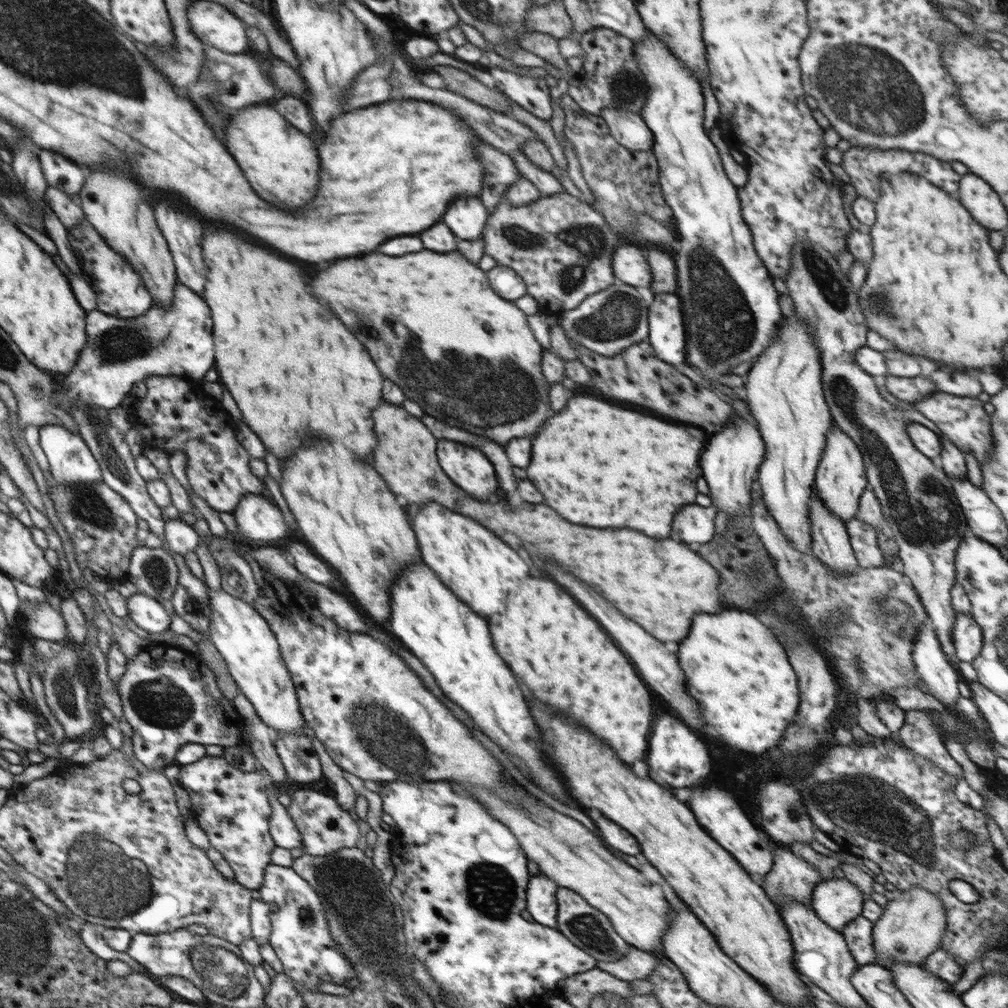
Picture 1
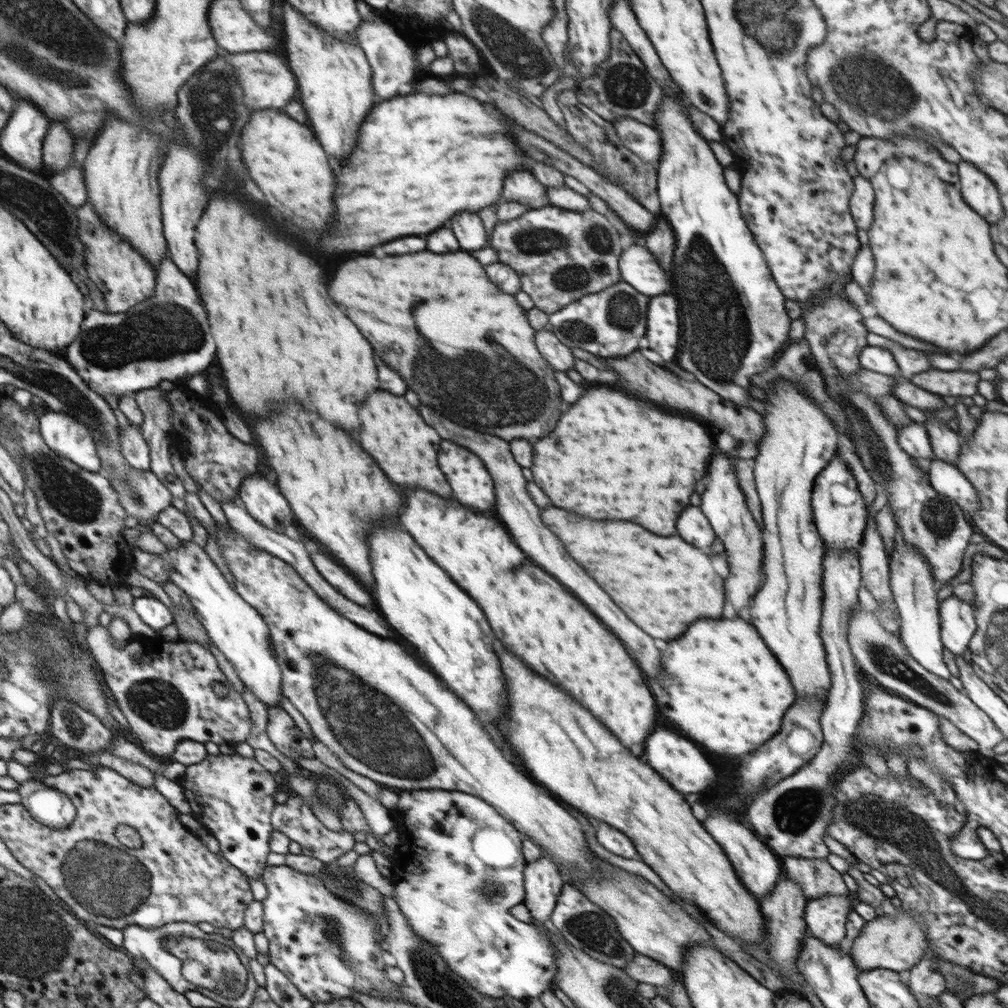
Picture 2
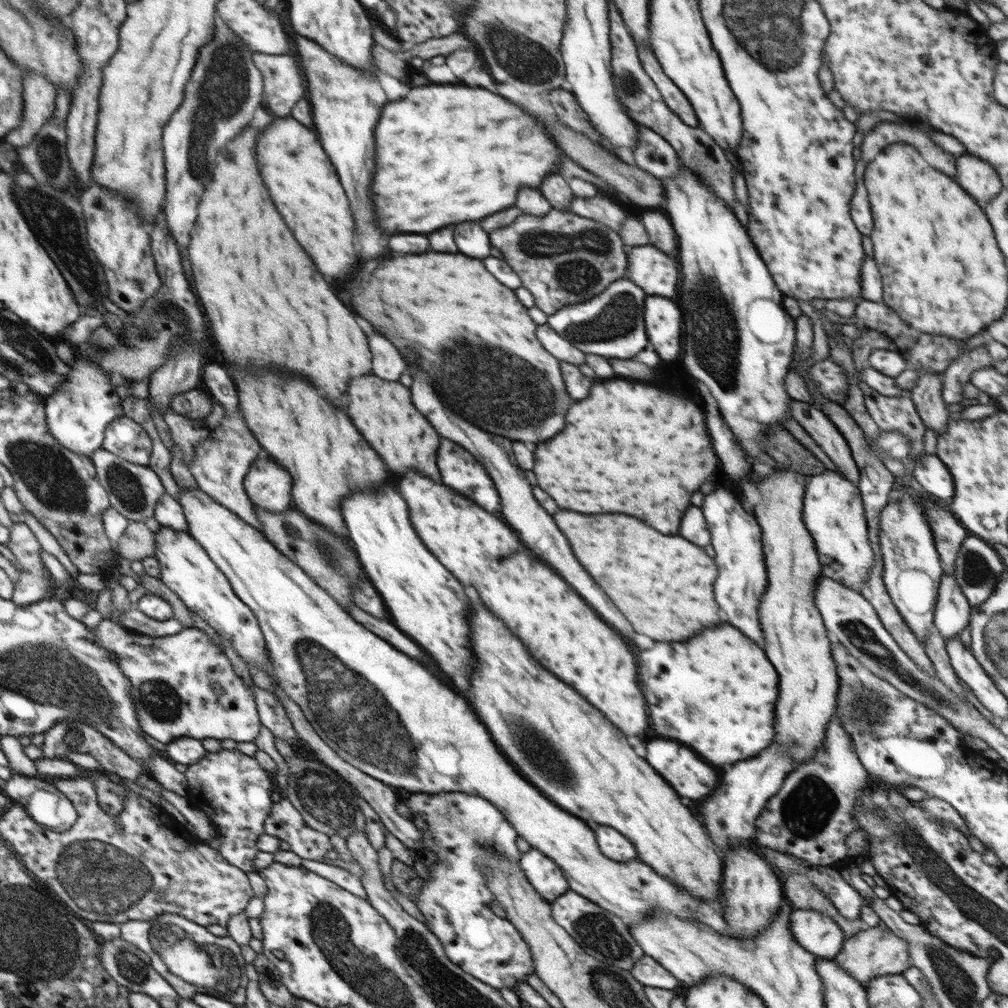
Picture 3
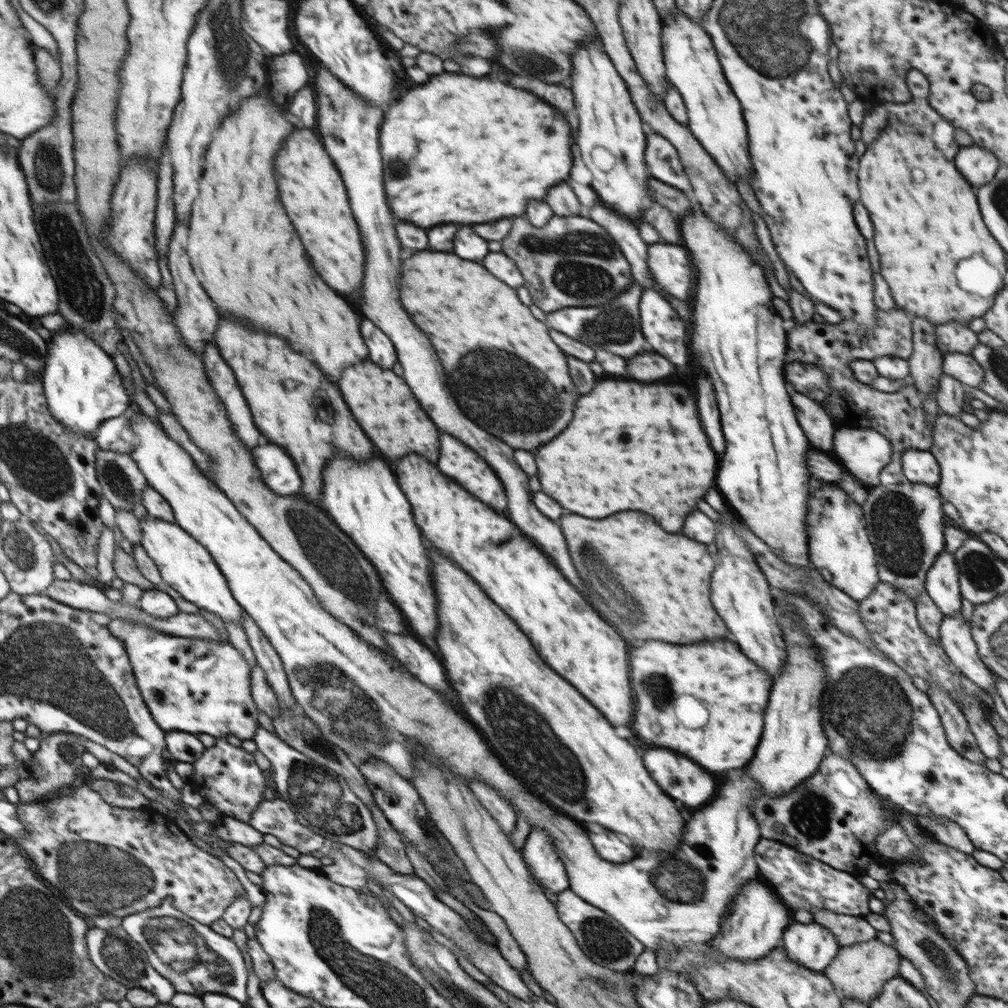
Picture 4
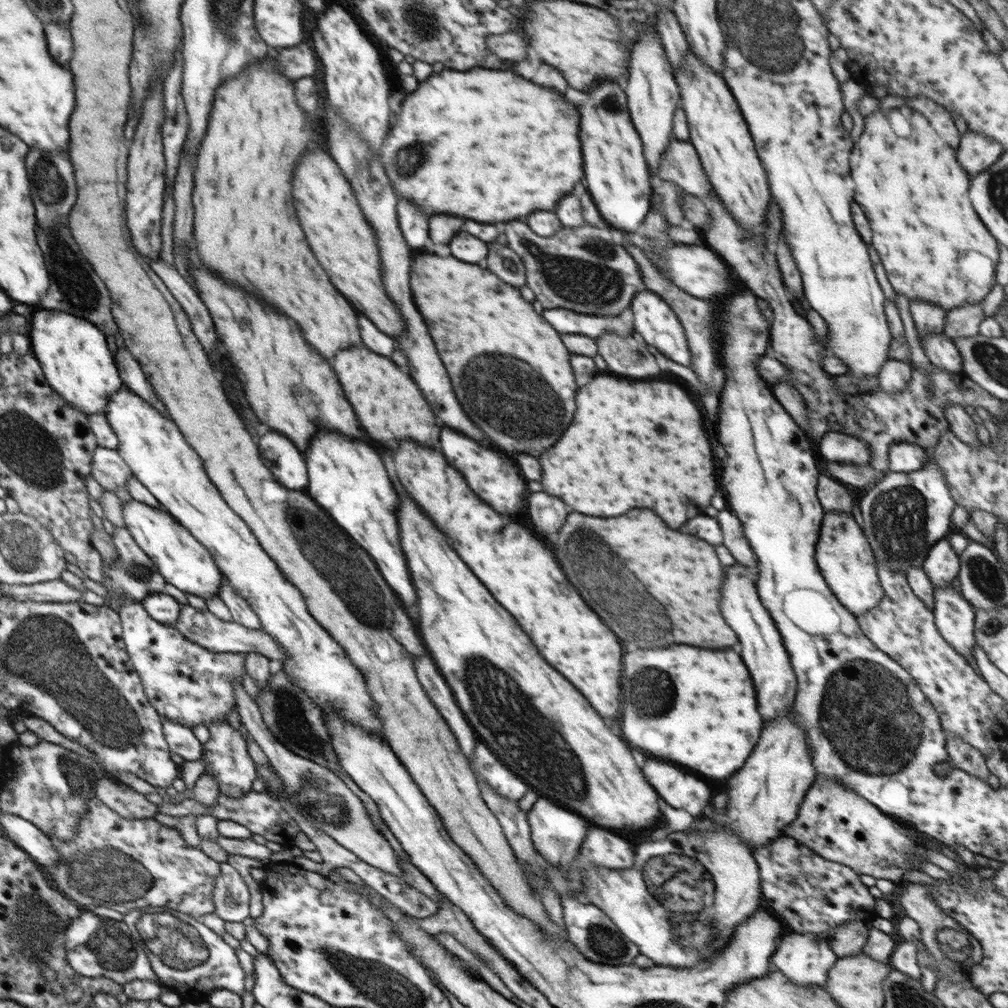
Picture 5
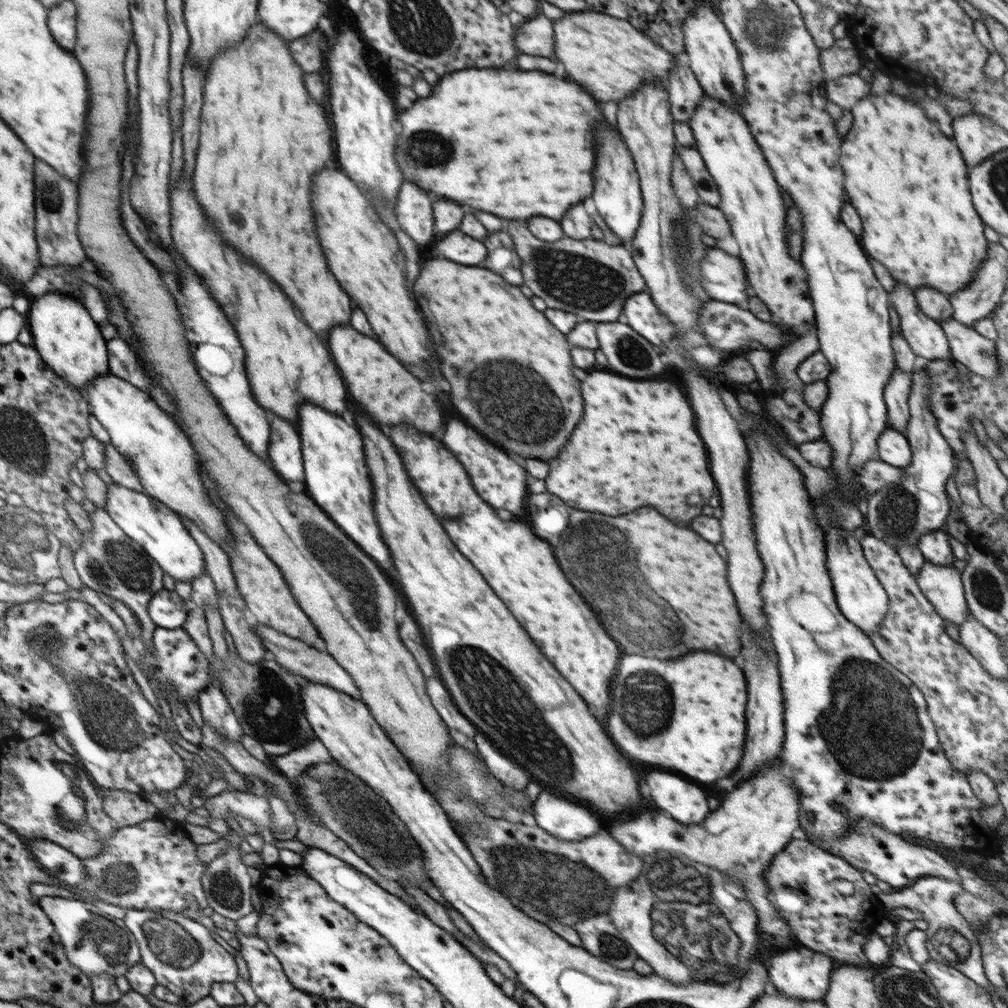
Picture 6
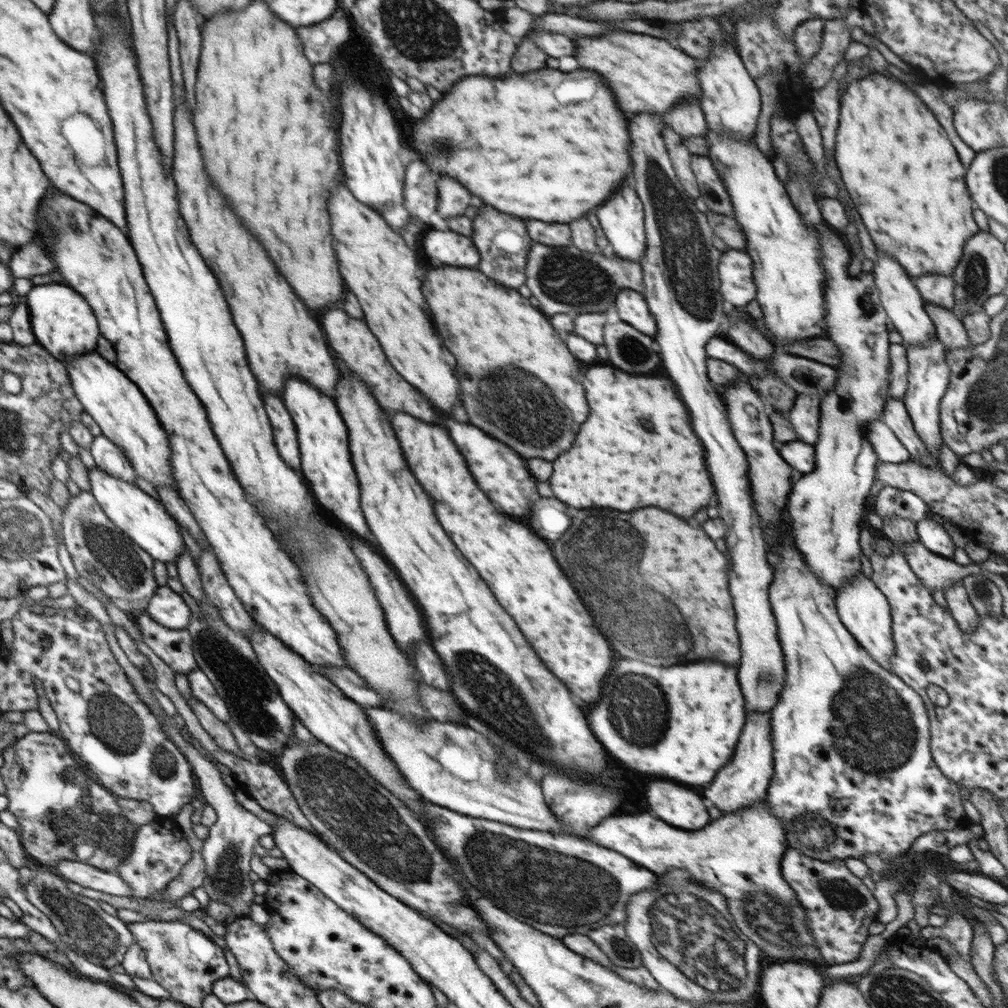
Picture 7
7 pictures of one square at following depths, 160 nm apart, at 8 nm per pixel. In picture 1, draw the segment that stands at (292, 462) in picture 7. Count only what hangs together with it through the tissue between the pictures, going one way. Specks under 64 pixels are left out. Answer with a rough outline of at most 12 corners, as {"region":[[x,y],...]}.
{"region":[[244,495],[231,513],[243,544],[290,535],[262,495]]}

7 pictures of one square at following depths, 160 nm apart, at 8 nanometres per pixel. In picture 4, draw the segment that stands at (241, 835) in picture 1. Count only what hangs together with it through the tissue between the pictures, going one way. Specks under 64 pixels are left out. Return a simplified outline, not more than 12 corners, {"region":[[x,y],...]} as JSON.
{"region":[[216,738],[190,784],[249,824],[266,778],[253,754]]}

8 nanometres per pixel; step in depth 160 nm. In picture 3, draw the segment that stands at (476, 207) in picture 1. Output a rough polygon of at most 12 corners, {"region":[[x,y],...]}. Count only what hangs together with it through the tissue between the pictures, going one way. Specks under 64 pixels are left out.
{"region":[[478,222],[454,226],[454,238],[462,254],[486,258],[488,234]]}

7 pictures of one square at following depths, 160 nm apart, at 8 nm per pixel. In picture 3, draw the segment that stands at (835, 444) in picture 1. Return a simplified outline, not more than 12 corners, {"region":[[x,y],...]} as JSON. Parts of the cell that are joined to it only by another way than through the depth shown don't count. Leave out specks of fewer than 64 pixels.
{"region":[[835,471],[805,485],[821,574],[861,589],[873,565],[860,490]]}

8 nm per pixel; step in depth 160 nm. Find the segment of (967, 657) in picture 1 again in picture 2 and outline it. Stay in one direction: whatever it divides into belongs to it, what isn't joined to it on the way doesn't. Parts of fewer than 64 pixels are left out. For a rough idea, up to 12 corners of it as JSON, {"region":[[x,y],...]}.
{"region":[[941,602],[943,645],[964,654],[977,629],[972,606]]}

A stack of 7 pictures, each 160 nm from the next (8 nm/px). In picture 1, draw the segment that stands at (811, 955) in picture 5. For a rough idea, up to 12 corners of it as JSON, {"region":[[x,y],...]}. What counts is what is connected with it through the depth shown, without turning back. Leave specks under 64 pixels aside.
{"region":[[846,877],[817,883],[811,905],[841,932],[865,894]]}

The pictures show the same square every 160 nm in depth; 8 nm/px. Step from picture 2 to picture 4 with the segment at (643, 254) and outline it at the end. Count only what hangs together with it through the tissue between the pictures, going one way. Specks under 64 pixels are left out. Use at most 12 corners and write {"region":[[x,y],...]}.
{"region":[[652,243],[648,271],[668,294],[689,299],[696,269],[679,244]]}

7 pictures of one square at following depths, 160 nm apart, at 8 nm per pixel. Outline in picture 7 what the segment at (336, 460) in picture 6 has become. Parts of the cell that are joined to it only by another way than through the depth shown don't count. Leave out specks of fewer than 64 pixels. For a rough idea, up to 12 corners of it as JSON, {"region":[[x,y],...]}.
{"region":[[290,378],[282,400],[296,425],[300,475],[316,500],[373,550],[330,396]]}

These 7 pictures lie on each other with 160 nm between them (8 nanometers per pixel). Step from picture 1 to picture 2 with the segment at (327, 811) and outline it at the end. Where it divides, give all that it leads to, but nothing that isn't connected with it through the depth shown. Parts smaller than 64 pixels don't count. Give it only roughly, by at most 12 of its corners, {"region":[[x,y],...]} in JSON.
{"region":[[303,797],[271,814],[274,829],[323,863],[352,850],[356,836],[333,831]]}

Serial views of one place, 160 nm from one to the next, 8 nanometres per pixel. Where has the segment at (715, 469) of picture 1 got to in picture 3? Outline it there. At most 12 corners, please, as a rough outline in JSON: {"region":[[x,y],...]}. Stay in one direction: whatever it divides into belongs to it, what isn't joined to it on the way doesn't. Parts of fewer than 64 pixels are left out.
{"region":[[737,493],[700,508],[716,550],[726,622],[764,646],[768,577],[761,529]]}

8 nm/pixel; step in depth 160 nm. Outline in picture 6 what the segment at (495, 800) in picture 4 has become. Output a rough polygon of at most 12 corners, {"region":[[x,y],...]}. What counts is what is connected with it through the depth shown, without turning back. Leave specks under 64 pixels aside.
{"region":[[476,734],[478,752],[504,786],[526,788],[528,774]]}

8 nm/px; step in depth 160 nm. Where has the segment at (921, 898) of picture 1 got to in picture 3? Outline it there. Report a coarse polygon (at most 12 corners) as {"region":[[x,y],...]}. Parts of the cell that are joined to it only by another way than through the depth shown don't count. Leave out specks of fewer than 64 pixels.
{"region":[[868,927],[834,958],[866,989],[911,968],[908,945],[888,927]]}

